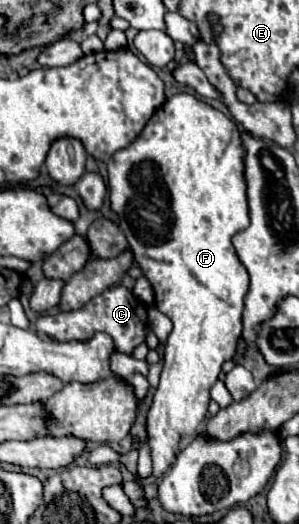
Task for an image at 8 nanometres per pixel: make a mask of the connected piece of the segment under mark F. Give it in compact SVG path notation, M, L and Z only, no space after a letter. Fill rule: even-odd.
M176 93L168 99L174 107L170 111L156 111L146 123L138 139L122 151L116 151L108 161L108 187L110 187L110 207L118 215L118 227L126 235L128 247L134 257L144 255L150 259L136 259L144 275L152 283L156 307L168 315L174 323L172 333L164 345L164 365L160 375L160 385L154 391L154 401L148 411L148 437L152 449L154 477L160 479L162 473L172 465L174 451L184 437L198 433L204 421L210 387L218 381L224 361L236 355L236 343L242 333L242 311L244 297L248 293L248 273L236 257L232 247L232 235L244 229L248 221L248 201L246 201L246 179L244 179L244 157L242 137L238 125L226 117L222 111L210 107L202 99L190 93ZM150 163L160 167L164 185L172 199L172 211L168 221L158 217L156 201L148 201L154 173Z

